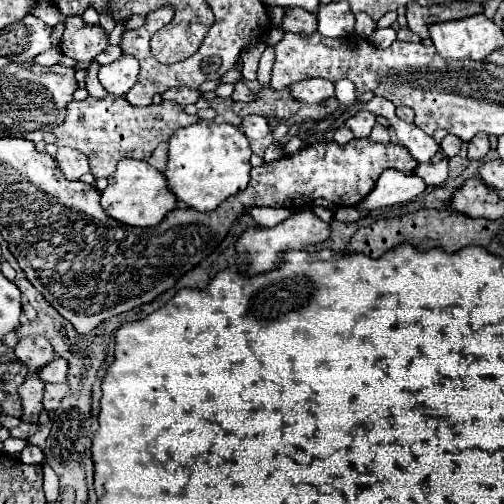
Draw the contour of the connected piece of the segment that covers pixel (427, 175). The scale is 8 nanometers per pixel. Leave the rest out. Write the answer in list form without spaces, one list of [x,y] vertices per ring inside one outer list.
[[[448,161],[438,163],[419,163],[415,174],[422,177],[428,186],[438,186],[448,179]]]

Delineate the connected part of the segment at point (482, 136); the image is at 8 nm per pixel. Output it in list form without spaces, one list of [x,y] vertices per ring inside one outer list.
[[[478,133],[474,135],[474,139],[468,143],[468,157],[472,161],[482,161],[490,151],[490,141],[486,133]]]

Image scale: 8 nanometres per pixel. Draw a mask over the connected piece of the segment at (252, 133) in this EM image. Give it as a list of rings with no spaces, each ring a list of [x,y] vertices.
[[[248,115],[242,119],[242,131],[248,139],[262,139],[270,133],[270,127],[268,127],[268,121],[262,119],[262,115]]]

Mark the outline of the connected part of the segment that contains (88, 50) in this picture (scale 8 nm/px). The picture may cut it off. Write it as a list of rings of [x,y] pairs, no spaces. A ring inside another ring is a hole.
[[[66,17],[66,31],[62,37],[60,51],[76,61],[92,61],[100,51],[108,47],[108,39],[102,29],[90,27],[82,17]]]

